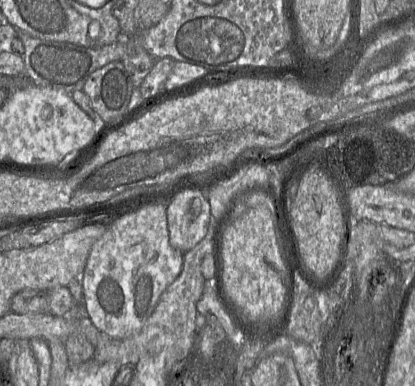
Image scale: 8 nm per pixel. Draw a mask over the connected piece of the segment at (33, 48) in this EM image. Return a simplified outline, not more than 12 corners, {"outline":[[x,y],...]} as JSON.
{"outline":[[21,29],[25,74],[36,86],[82,90],[127,52],[42,40]]}

